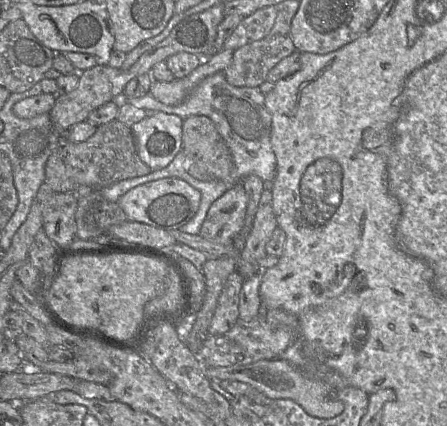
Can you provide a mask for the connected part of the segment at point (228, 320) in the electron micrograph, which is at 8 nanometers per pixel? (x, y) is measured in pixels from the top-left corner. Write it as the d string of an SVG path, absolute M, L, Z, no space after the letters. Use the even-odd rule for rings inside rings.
M238 271L233 272L227 279L218 298L208 335L224 334L239 320L239 295L243 282L243 277Z

